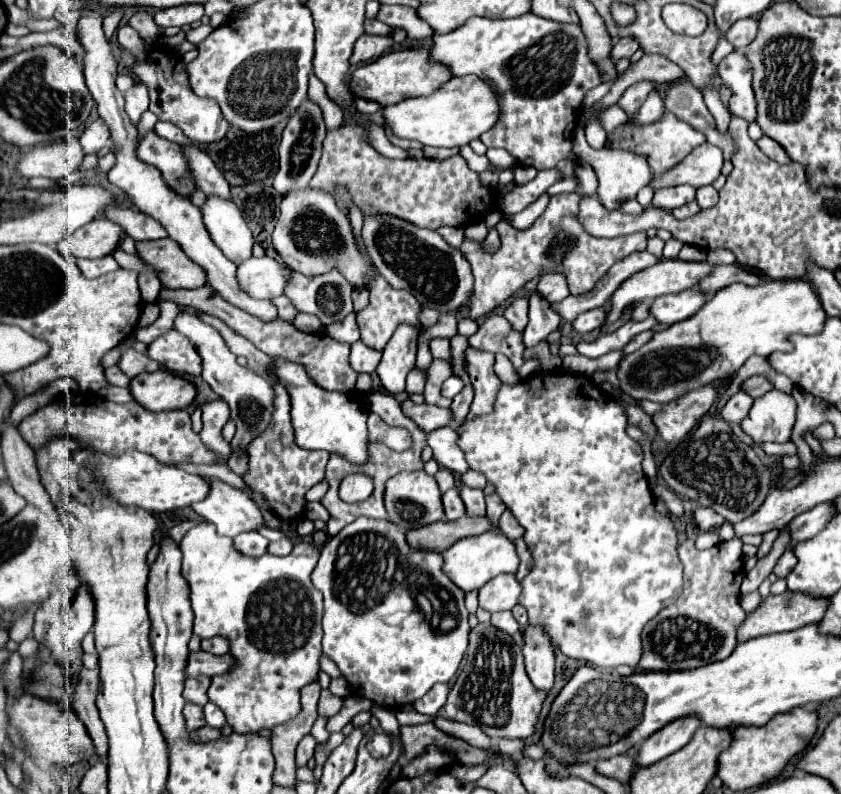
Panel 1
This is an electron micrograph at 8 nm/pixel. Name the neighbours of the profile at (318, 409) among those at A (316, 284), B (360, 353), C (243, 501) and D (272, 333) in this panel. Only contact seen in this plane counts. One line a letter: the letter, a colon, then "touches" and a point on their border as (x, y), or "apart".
A: apart
B: apart
C: apart
D: touches (311, 377)

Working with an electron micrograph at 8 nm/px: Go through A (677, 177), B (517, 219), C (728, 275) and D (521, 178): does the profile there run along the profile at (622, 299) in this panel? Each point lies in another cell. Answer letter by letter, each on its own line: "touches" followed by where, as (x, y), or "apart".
A: apart
B: apart
C: touches (707, 275)
D: apart

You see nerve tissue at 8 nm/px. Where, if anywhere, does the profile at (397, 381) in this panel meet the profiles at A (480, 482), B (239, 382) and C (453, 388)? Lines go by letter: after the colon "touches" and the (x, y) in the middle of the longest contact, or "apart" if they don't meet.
A: apart
B: apart
C: apart

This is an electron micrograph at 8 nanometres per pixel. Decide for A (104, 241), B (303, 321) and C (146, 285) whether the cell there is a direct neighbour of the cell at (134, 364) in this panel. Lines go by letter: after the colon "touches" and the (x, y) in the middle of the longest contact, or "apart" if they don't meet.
A: apart
B: apart
C: apart

